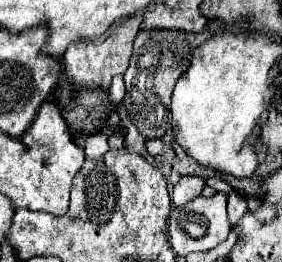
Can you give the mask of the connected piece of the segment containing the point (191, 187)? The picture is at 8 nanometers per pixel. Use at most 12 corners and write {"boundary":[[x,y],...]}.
{"boundary":[[181,176],[171,190],[175,206],[201,196],[205,180]]}

